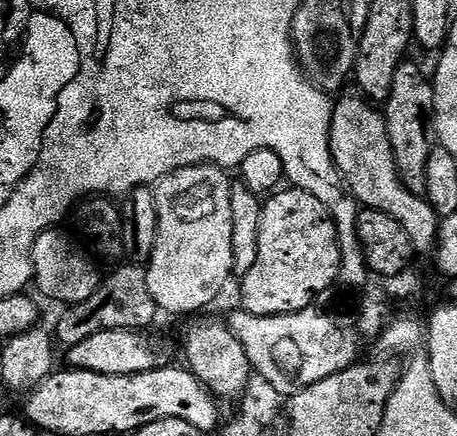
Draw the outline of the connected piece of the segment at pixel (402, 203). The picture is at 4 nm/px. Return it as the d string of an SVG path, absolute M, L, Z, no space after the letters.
M358 93L344 96L334 105L329 145L337 173L344 180L349 195L362 209L379 210L395 218L395 222L407 230L407 238L411 238L414 253L432 253L437 247L437 231L441 228L441 220L428 200L411 194L411 190L403 186L395 166L395 154L387 138L384 115Z

